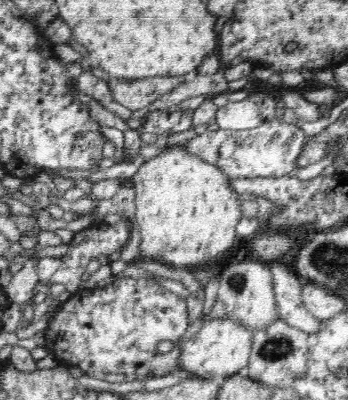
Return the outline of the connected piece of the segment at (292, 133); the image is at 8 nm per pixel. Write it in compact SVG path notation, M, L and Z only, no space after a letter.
M274 118L259 127L247 130L226 130L219 128L207 130L191 139L185 146L189 154L195 154L201 160L211 163L234 178L278 178L295 172L299 154L306 144L305 132L296 124L286 123Z

